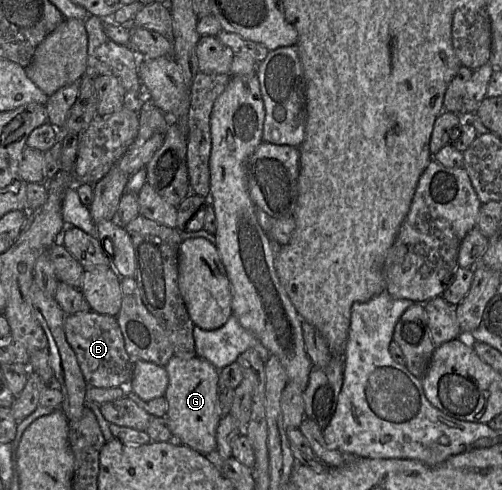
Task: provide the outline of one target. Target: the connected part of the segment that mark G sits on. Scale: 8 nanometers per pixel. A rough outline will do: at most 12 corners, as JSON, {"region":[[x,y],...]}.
{"region":[[173,355],[164,395],[174,440],[217,460],[219,370]]}

